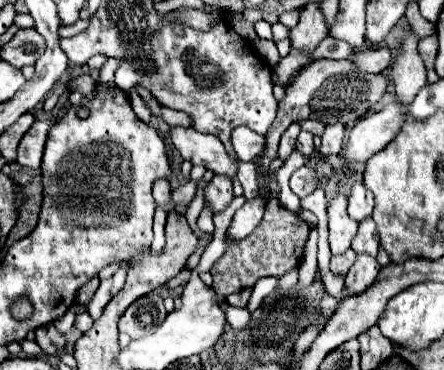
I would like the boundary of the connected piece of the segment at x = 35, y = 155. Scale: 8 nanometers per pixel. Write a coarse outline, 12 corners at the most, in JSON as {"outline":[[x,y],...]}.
{"outline":[[37,120],[23,136],[17,162],[39,168],[51,120]]}

